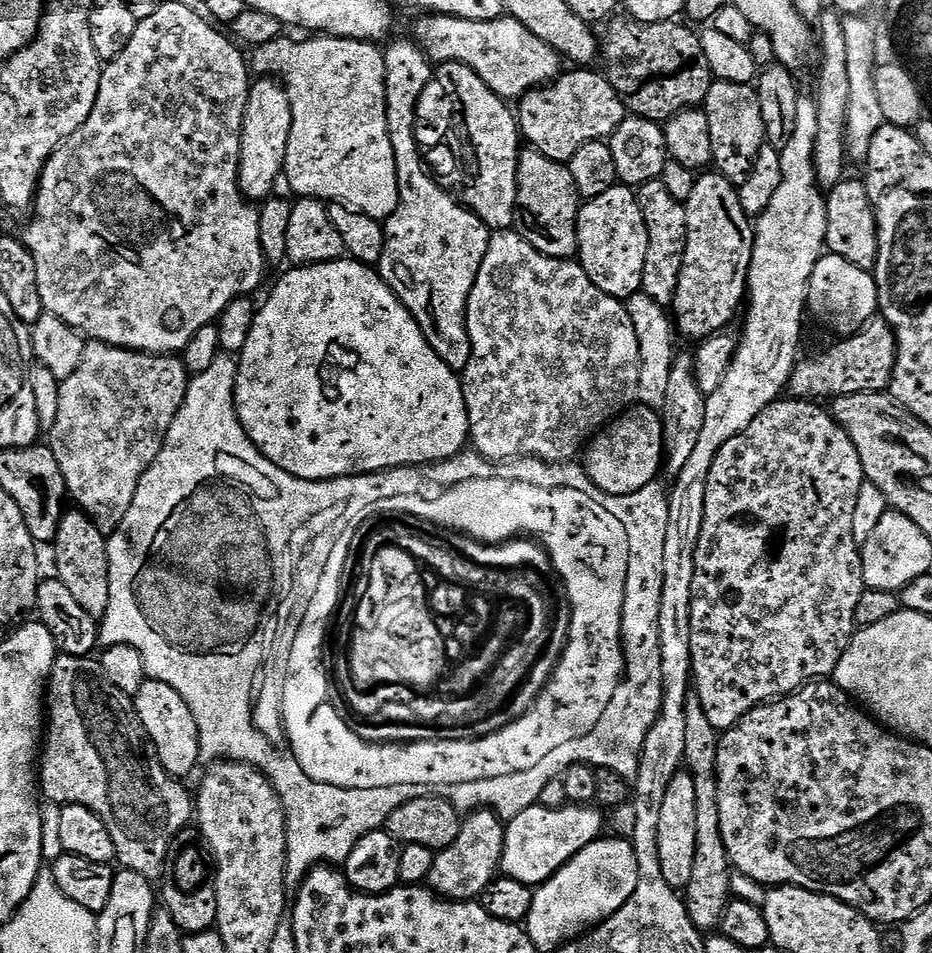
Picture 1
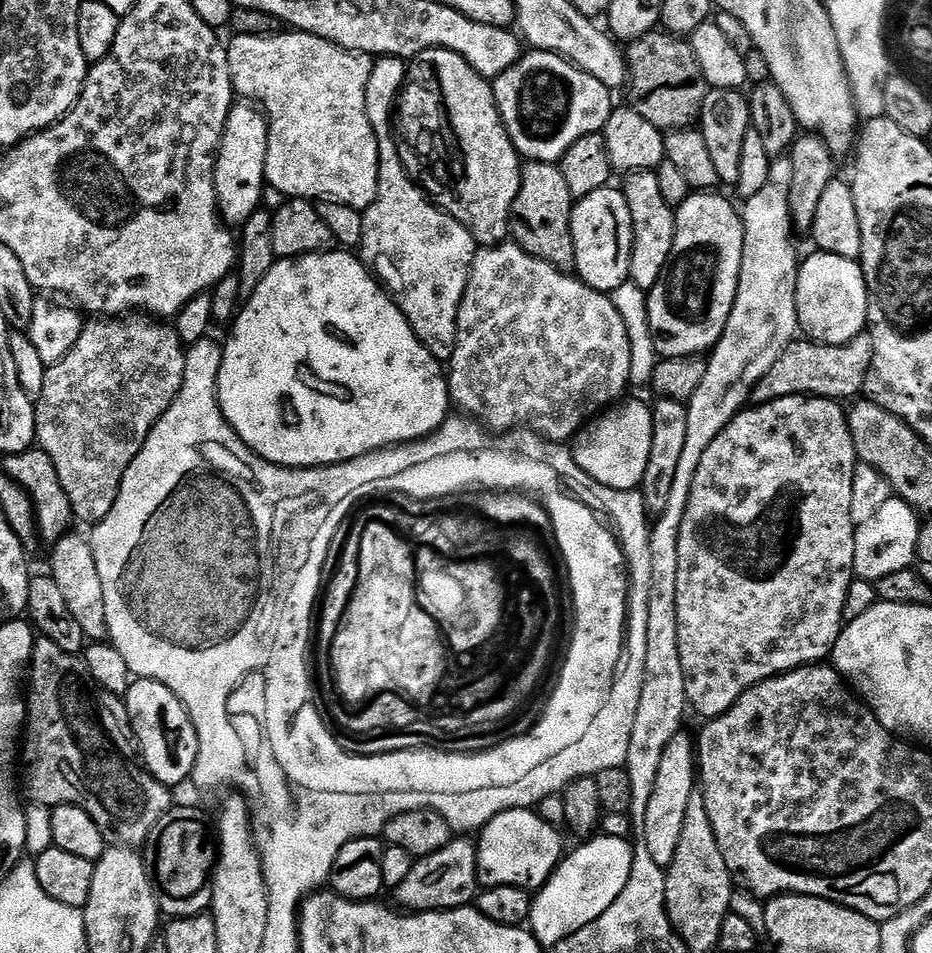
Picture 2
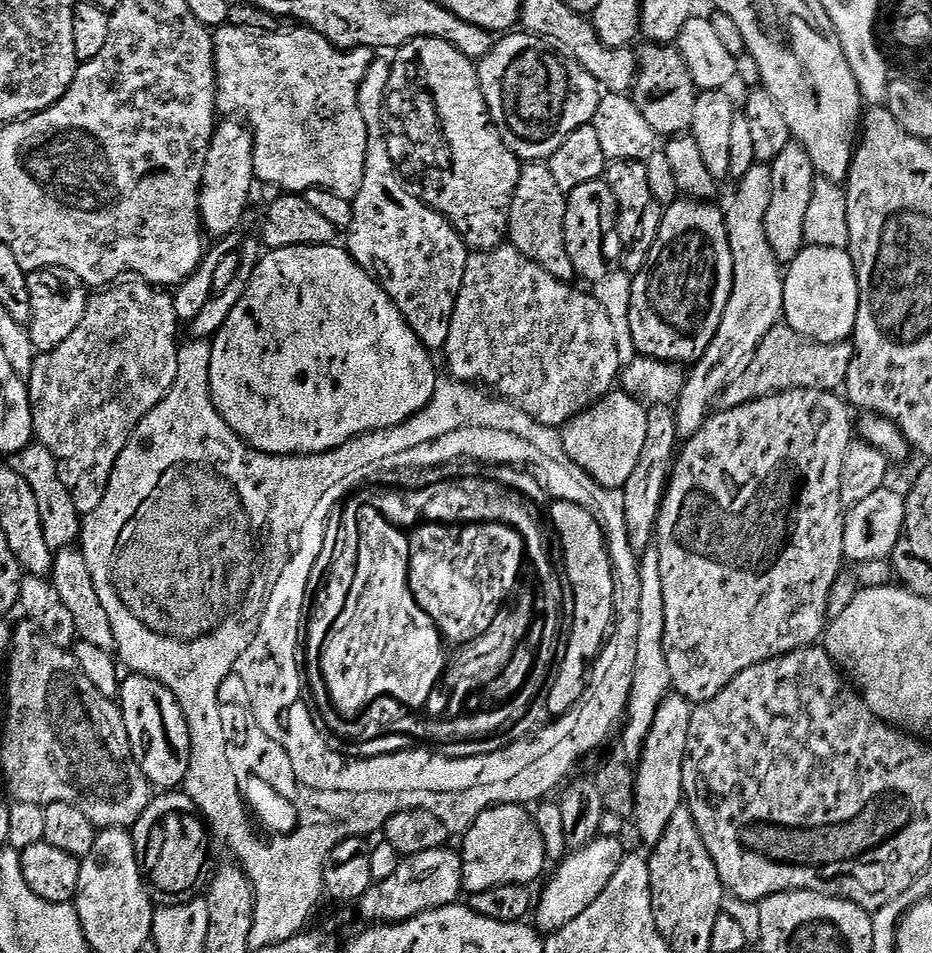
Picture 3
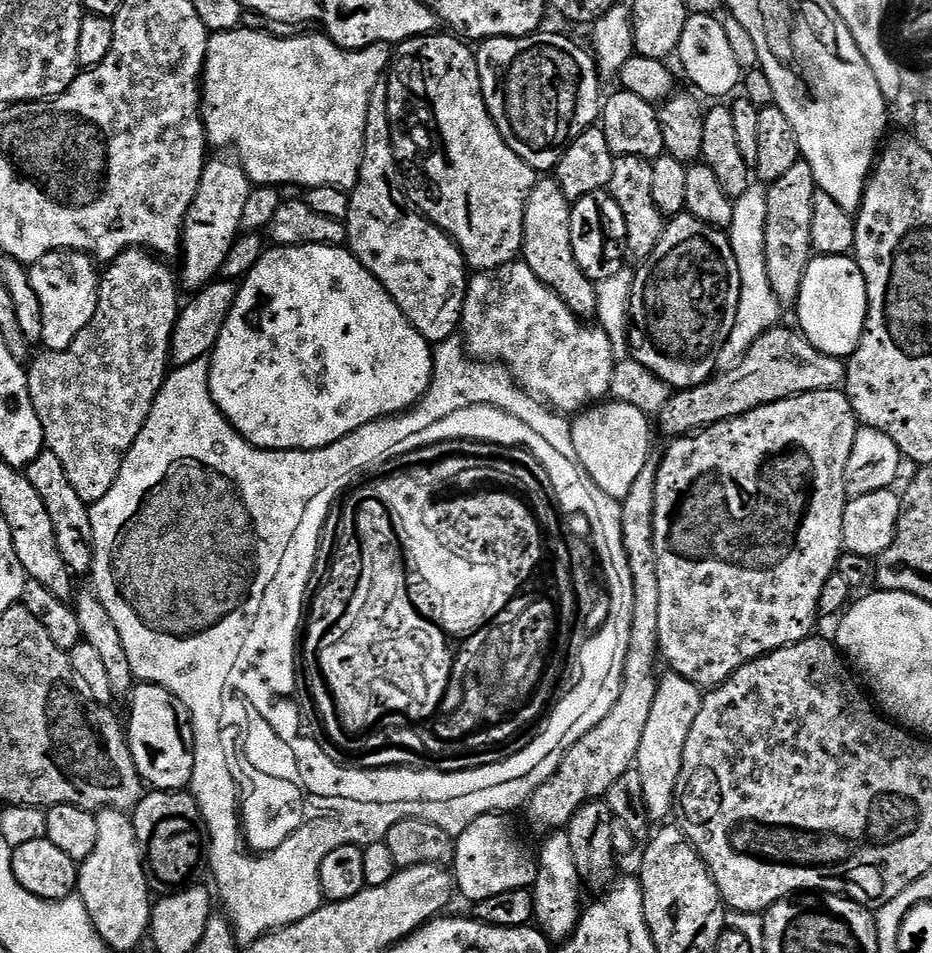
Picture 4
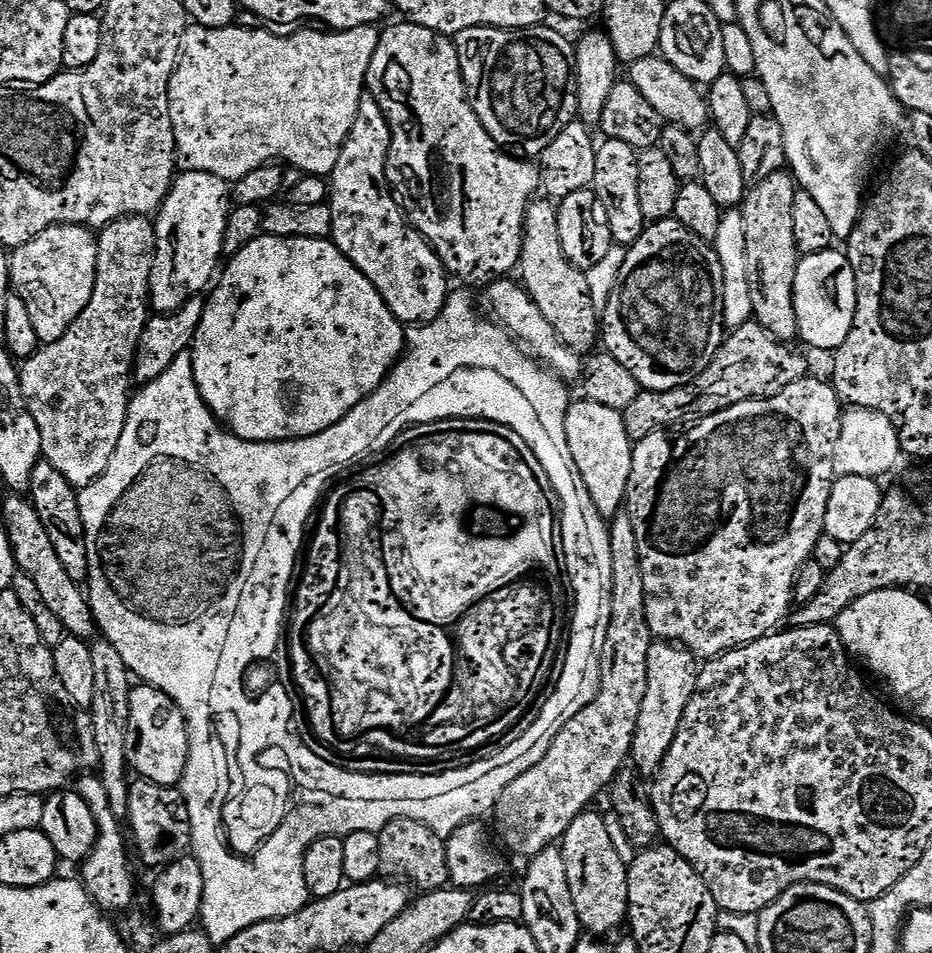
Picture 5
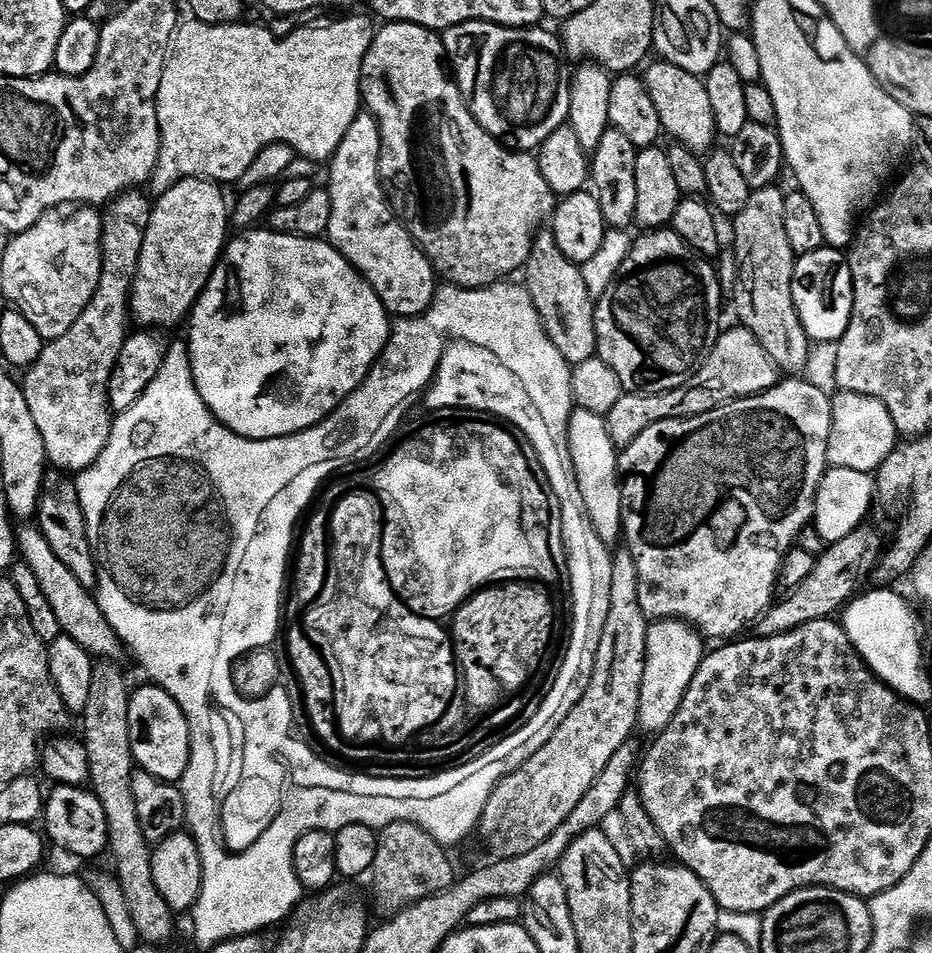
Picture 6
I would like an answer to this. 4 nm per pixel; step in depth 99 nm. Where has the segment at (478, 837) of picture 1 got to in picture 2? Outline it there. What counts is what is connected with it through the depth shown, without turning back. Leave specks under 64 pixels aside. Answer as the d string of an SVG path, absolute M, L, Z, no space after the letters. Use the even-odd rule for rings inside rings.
M454 838L442 850L429 856L421 856L413 863L416 865L405 874L404 881L400 884L400 900L405 904L405 909L412 912L439 912L463 908L477 899L477 841L470 839L472 838Z

